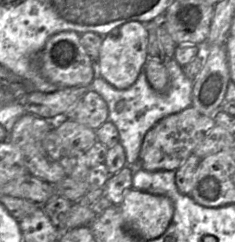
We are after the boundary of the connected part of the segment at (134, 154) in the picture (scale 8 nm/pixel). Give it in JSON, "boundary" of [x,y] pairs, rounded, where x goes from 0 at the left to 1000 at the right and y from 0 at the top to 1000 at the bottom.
{"boundary":[[[736,240],[706,248],[698,269],[723,314],[723,360],[698,388],[668,384],[638,355],[613,281],[579,339],[528,372],[494,368],[430,314],[404,318],[383,351],[387,372],[413,380],[460,434],[460,500],[502,533],[506,591],[532,620],[545,682],[591,665],[609,574],[677,496],[817,438],[821,335],[787,314],[779,277]]]}

